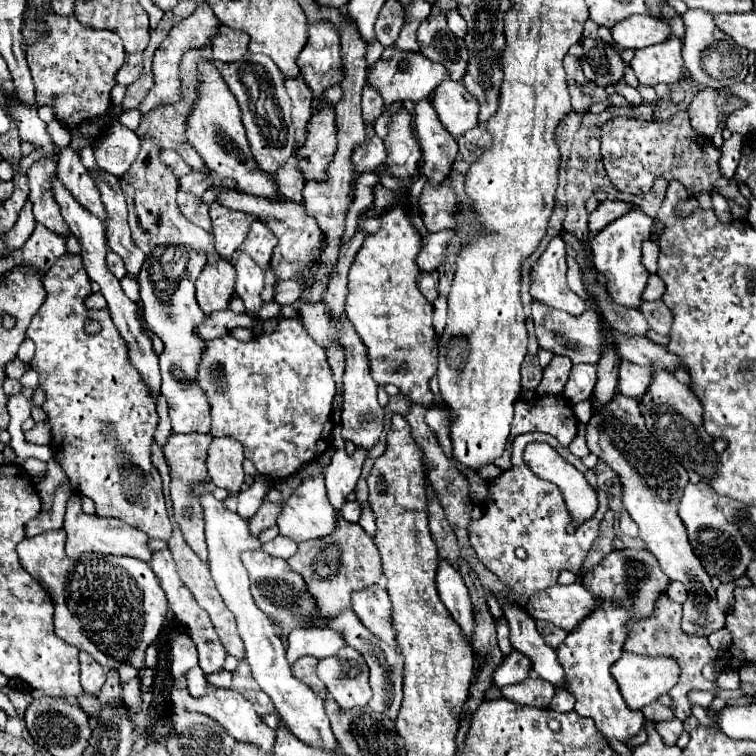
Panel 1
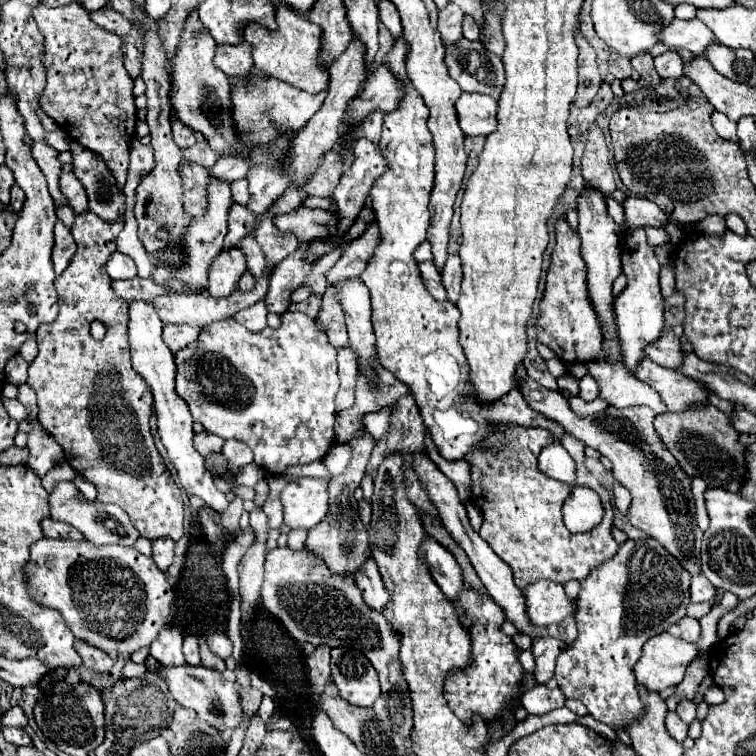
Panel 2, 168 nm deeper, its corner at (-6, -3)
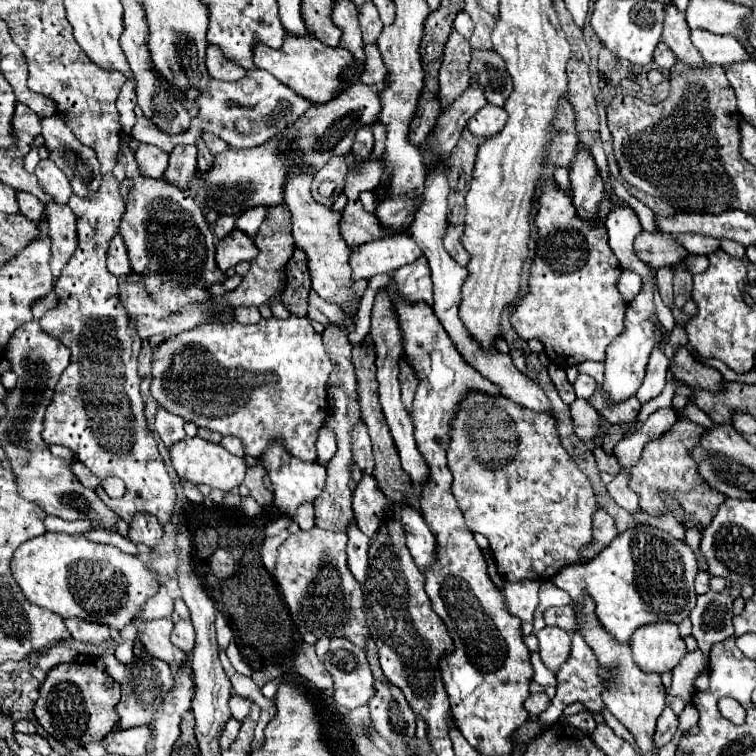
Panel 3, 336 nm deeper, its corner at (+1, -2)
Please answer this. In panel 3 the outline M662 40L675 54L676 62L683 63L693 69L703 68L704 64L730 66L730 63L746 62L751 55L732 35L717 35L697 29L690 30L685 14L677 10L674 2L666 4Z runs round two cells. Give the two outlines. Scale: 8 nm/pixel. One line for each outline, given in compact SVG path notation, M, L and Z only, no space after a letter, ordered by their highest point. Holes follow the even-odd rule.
M674 2L666 4L663 42L675 54L676 62L683 63L693 69L704 67L704 59L690 39L690 27L684 13L677 10Z
M692 29L690 39L699 54L703 56L704 64L730 66L730 63L746 62L750 59L750 52L732 35L717 35Z

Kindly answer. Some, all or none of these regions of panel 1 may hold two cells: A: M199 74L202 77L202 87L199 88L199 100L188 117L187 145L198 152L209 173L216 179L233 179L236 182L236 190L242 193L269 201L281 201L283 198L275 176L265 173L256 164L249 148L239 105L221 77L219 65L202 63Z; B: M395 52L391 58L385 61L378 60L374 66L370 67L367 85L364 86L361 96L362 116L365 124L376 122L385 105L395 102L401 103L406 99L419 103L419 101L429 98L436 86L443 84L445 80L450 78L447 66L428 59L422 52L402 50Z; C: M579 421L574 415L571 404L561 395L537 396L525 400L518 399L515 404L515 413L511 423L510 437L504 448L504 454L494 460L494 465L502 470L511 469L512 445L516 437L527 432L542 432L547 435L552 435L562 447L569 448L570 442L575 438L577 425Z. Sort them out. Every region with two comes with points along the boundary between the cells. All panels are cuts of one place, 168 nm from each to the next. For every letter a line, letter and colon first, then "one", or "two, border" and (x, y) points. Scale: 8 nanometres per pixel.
A: one
B: two, border (367, 84), (371, 84), (379, 92), (385, 104)
C: one

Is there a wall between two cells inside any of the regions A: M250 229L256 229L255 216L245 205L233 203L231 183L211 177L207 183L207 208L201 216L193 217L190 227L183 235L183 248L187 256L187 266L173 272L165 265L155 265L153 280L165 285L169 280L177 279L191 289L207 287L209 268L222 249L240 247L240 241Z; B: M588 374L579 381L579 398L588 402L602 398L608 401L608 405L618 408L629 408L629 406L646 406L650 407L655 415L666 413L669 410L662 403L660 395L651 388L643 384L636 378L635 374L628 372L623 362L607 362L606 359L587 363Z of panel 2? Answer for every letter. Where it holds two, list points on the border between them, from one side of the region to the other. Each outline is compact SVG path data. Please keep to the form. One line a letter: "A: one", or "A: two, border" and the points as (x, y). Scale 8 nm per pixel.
A: two, border (232, 202), (228, 210), (227, 231), (222, 240), (223, 248)
B: two, border (588, 374), (597, 383), (599, 397)

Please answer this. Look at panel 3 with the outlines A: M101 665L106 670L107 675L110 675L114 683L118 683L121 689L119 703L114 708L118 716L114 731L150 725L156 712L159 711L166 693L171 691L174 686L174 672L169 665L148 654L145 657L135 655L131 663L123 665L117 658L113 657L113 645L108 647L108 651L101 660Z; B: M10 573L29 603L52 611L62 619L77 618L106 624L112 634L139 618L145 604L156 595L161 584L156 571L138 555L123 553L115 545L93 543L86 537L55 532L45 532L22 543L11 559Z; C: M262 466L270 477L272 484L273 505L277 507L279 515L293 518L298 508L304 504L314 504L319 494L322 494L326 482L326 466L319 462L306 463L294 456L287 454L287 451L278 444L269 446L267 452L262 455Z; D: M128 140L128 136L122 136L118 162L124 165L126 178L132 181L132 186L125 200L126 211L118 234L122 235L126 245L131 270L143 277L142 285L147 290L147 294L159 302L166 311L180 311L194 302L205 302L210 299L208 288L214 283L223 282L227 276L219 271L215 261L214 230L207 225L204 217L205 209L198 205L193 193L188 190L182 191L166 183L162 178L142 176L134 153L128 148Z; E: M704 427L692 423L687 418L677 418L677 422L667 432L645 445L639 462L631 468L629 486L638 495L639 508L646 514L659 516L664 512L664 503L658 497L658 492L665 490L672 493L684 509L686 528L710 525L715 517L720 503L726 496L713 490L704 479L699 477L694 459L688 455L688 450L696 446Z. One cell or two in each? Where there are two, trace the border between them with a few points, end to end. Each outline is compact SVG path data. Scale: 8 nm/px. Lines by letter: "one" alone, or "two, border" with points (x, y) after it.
A: one
B: one
C: one
D: one
E: one

